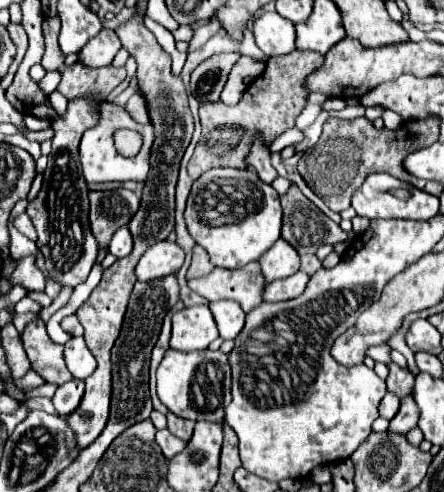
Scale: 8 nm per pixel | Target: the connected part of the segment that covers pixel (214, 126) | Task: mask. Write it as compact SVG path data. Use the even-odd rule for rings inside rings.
M293 51L285 57L271 57L267 61L267 69L251 83L247 85L241 101L233 107L225 103L203 103L199 107L199 117L203 125L201 139L195 147L195 153L189 161L189 177L197 179L205 171L213 167L235 167L245 169L245 155L249 151L251 135L255 131L261 131L265 143L269 145L277 135L293 127L295 117L305 107L307 91L303 87L303 79L321 67L323 55L317 55L315 51Z

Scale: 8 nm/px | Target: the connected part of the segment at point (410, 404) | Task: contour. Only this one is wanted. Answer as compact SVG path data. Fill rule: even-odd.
M407 397L401 401L401 409L399 413L393 417L393 421L389 423L389 433L401 433L407 435L413 427L417 427L419 421L419 411L417 405L413 401L413 397Z

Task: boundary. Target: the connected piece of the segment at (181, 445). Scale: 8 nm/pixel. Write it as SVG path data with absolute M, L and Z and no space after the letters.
M159 429L159 431L157 431L157 443L159 443L159 447L161 447L161 451L163 451L163 455L165 455L167 459L171 459L173 455L177 455L179 451L185 449L185 441L177 439L177 437L175 437L173 433L169 433L167 429Z

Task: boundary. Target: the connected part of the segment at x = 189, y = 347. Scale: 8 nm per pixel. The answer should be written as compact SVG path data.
M207 305L181 309L173 315L171 347L177 351L199 351L219 337L213 315Z

